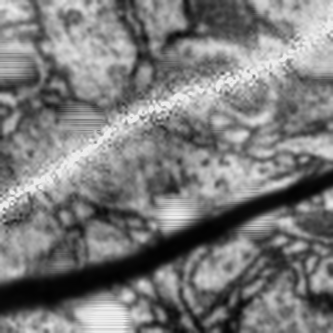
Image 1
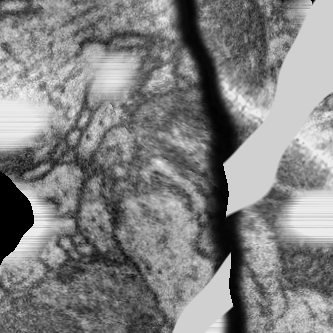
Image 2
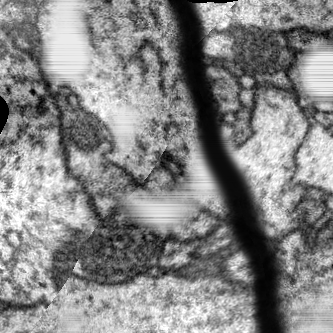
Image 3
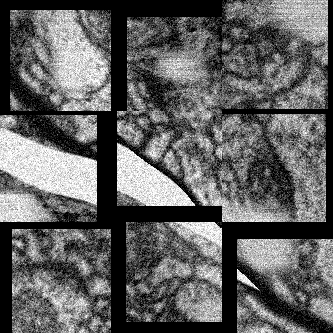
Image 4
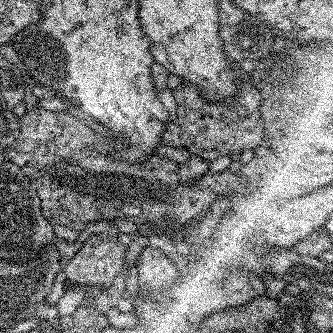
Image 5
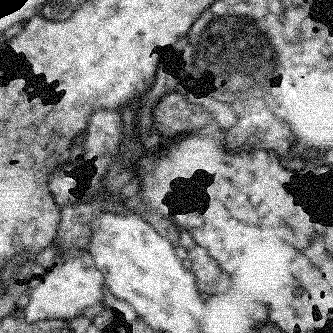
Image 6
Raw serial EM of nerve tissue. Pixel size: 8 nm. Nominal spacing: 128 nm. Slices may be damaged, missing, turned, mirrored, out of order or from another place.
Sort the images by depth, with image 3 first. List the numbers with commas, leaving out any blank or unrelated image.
3, 6, 2, 5, 1, 4

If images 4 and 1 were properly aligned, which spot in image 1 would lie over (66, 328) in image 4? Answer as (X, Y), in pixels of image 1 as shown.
(295, 305)

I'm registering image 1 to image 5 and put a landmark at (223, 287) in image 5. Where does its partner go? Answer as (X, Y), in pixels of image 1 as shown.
(235, 239)

